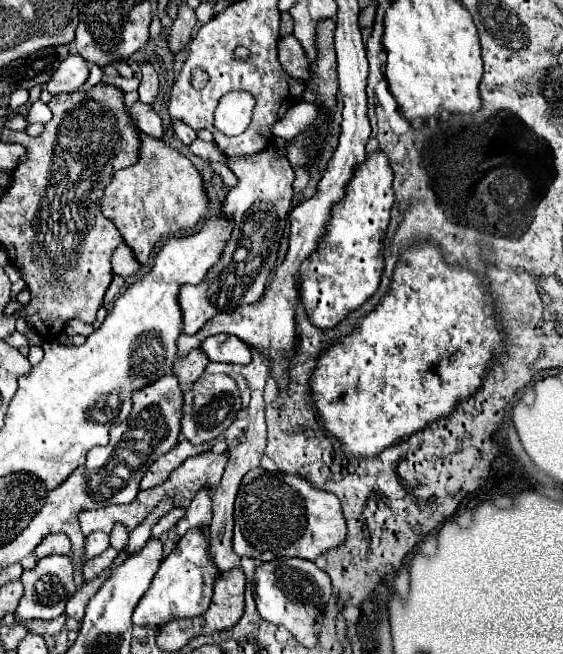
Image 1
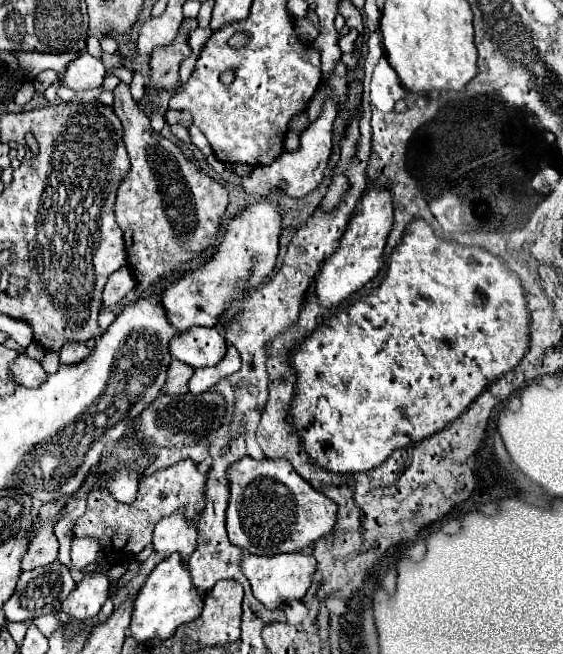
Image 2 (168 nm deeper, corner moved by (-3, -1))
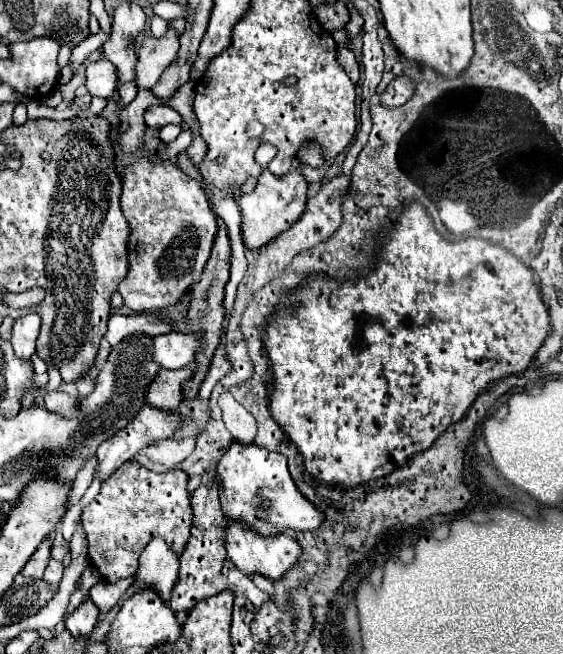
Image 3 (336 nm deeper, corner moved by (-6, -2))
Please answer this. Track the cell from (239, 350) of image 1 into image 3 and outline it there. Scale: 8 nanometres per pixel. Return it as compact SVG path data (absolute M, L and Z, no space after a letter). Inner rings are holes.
M168 332L152 338L154 354L152 360L162 368L184 368L192 364L196 350L200 350L200 342L190 338L190 334L182 332Z

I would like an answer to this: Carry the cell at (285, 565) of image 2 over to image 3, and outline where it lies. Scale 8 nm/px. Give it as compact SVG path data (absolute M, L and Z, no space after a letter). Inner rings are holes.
M226 520L224 528L224 538L226 538L226 552L228 558L244 572L244 574L262 574L272 580L280 578L284 572L288 572L296 562L298 556L302 554L298 542L290 538L288 534L272 534L272 536L262 536L250 530L250 526L244 520Z

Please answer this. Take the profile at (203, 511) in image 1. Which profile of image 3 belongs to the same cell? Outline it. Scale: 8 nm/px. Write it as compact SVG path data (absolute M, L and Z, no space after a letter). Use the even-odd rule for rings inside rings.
M154 538L140 554L140 566L132 584L134 592L154 590L166 602L176 584L178 566L178 554L172 554L162 538Z

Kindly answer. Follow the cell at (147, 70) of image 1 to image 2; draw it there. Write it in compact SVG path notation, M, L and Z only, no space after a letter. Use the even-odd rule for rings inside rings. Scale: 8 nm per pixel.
M135 73L133 81L131 81L131 95L135 101L141 101L145 95L145 77L141 73Z

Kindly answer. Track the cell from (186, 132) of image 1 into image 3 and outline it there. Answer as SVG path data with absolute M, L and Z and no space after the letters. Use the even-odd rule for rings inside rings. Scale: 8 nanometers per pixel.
M154 104L154 106L148 106L146 108L146 114L144 114L144 122L148 126L166 126L166 124L182 124L182 116L170 108L170 106L162 106L162 104Z

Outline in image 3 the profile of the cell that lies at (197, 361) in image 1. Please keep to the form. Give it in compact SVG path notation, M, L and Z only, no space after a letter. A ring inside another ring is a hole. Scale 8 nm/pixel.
M190 368L180 370L160 370L146 390L146 404L172 412L182 402L182 382L192 376Z

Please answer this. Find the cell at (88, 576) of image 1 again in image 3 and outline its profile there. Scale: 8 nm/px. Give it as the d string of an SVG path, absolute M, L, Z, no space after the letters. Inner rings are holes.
M88 600L80 604L74 614L66 616L64 624L74 638L90 638L96 626L96 620L98 620L98 608L92 604L92 600Z

